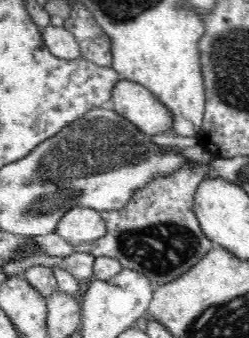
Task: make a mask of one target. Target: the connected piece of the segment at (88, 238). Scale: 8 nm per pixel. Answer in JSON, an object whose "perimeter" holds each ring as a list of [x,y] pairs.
{"perimeter":[[[72,208],[59,221],[55,233],[69,244],[91,244],[107,232],[99,212],[90,208]]]}

